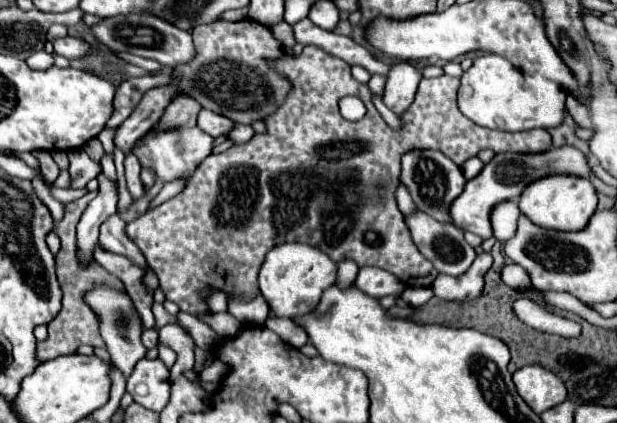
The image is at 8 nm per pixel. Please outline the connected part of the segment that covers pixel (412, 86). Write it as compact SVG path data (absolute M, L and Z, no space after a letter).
M408 62L392 64L384 88L384 104L392 112L402 114L414 102L414 94L420 80L422 80L422 72L416 66Z

